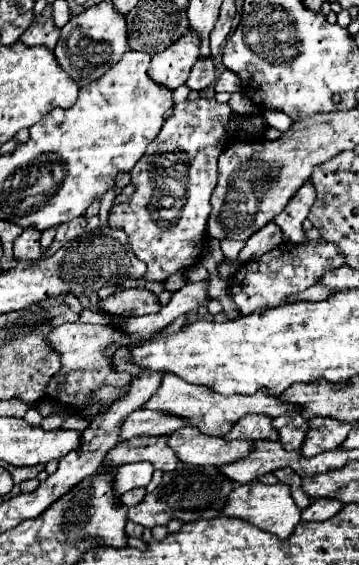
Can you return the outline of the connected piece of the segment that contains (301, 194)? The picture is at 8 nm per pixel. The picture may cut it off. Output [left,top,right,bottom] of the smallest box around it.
[274,181,316,243]

